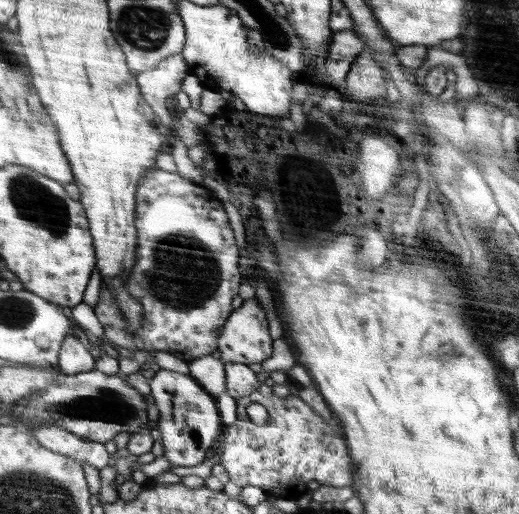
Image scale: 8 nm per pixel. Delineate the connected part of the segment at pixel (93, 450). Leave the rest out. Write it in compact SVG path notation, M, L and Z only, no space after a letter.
M44 424L35 427L30 434L51 451L60 455L70 456L80 463L89 463L101 470L108 466L110 453L105 445L99 442L85 441L75 433L60 429L57 425Z

